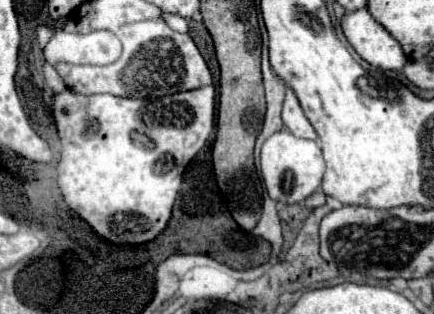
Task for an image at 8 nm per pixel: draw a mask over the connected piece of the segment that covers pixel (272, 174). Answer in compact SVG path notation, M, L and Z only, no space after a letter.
M283 129L271 135L263 143L261 171L263 171L263 181L267 185L271 199L279 203L299 203L321 187L321 179L325 173L325 161L323 161L321 147L317 141L299 139L291 135L291 131Z

